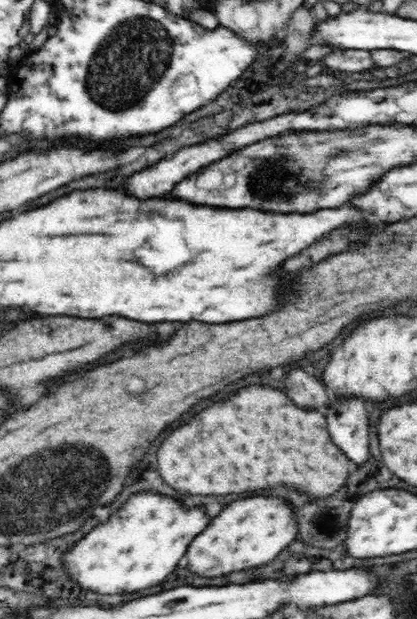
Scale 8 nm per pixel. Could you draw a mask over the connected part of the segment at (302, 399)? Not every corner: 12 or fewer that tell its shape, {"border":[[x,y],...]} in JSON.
{"border":[[302,369],[288,375],[288,397],[300,409],[332,405],[328,388]]}

